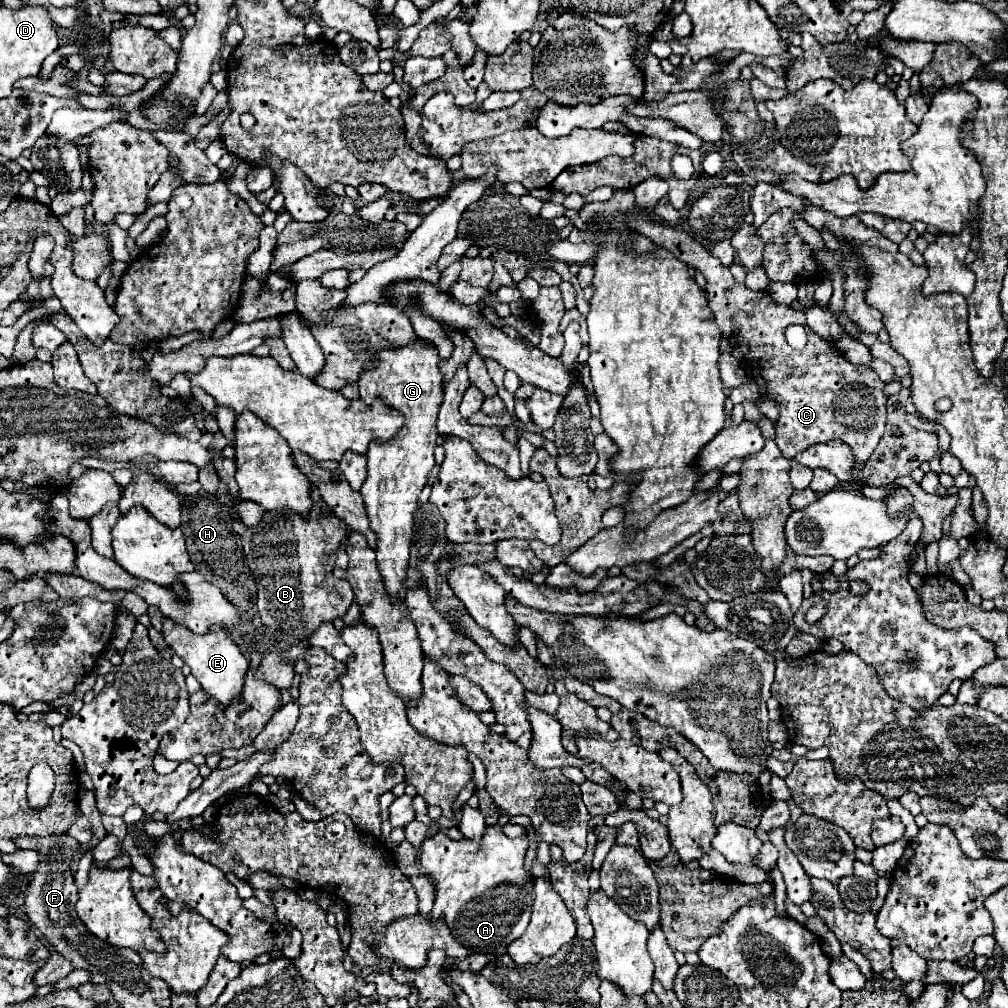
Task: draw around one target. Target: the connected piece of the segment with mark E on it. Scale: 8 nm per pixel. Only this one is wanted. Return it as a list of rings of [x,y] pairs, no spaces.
[[[165,617],[163,619],[163,637],[165,637],[165,643],[191,667],[191,673],[197,677],[197,681],[207,691],[207,695],[211,695],[213,699],[217,699],[223,705],[231,703],[235,697],[241,695],[243,679],[249,669],[247,667],[249,661],[243,657],[243,653],[239,651],[239,647],[233,643],[233,639],[227,635],[225,629],[211,627],[211,631],[207,631],[205,635],[197,635],[197,633],[189,631],[187,627],[181,627],[173,619]]]

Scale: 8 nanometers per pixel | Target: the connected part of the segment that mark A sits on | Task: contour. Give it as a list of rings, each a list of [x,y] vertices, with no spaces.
[[[499,823],[487,825],[481,843],[473,843],[469,839],[453,841],[445,833],[437,831],[435,835],[429,835],[421,845],[421,871],[431,877],[437,887],[431,915],[433,919],[443,917],[449,929],[455,927],[457,919],[455,939],[465,949],[473,953],[499,955],[527,929],[531,905],[535,899],[533,877],[525,869],[527,849],[527,835],[509,839]]]

